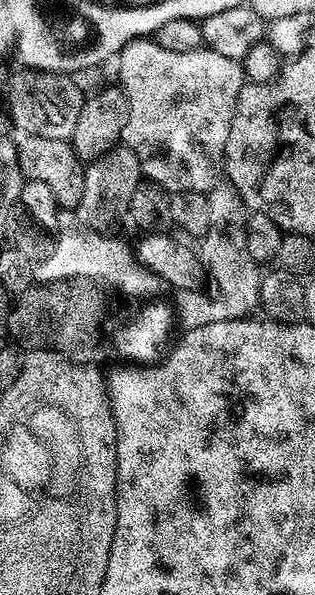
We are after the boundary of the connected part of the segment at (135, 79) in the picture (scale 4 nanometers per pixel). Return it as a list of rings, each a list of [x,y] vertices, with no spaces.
[[[152,39],[128,42],[119,51],[116,64],[117,84],[126,97],[126,126],[122,141],[125,148],[140,158],[143,174],[171,195],[184,191],[209,194],[224,177],[226,144],[244,84],[241,64],[205,47],[192,51],[164,51]]]

